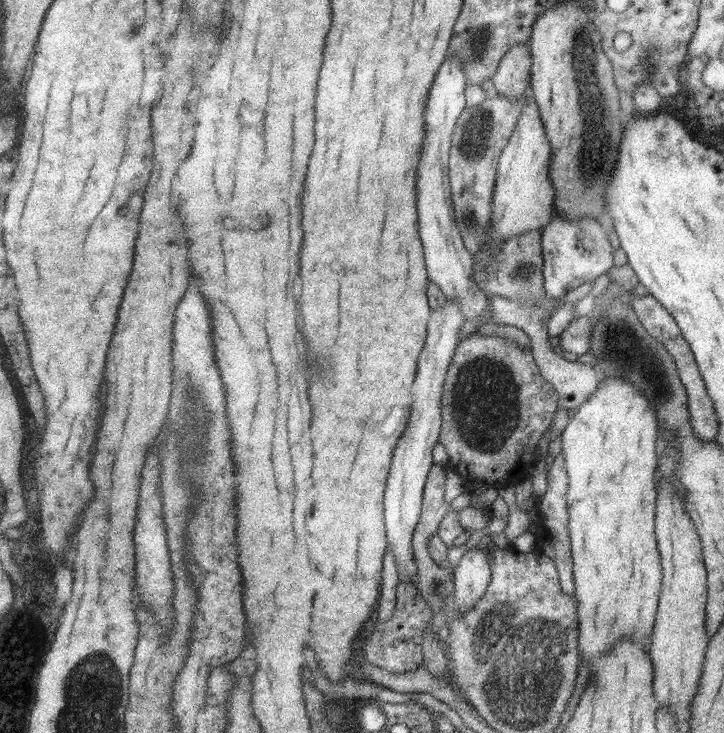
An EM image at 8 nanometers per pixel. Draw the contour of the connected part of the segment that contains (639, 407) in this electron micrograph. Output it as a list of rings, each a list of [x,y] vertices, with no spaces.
[[[616,376],[605,378],[599,386],[598,391],[592,393],[582,406],[576,408],[574,418],[570,419],[562,435],[562,449],[565,466],[569,478],[567,509],[569,514],[569,535],[571,538],[571,553],[573,560],[574,596],[578,599],[578,623],[580,623],[580,654],[586,660],[592,660],[594,654],[606,653],[618,638],[628,639],[636,643],[640,649],[647,648],[651,642],[655,618],[657,615],[659,596],[661,593],[663,572],[661,556],[658,550],[658,542],[655,532],[655,515],[657,505],[657,488],[655,486],[655,475],[658,468],[658,457],[656,457],[656,440],[658,440],[658,417],[656,407],[652,401],[630,382]]]

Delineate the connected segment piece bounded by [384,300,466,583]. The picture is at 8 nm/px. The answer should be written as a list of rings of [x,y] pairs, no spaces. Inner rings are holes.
[[[447,300],[441,310],[433,312],[427,325],[427,338],[418,358],[418,372],[412,391],[412,410],[404,434],[392,452],[390,474],[386,478],[384,490],[385,531],[397,564],[400,583],[413,583],[418,578],[418,565],[412,549],[414,528],[420,521],[422,496],[428,472],[434,462],[432,450],[439,440],[442,430],[442,393],[444,382],[456,347],[460,342],[459,334],[465,322],[457,306],[457,300]]]

